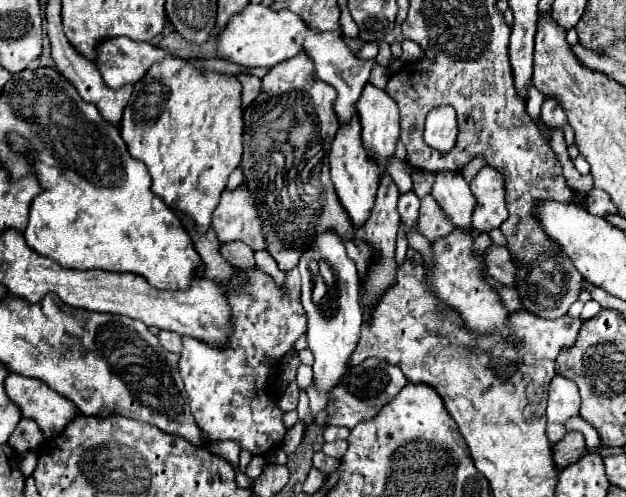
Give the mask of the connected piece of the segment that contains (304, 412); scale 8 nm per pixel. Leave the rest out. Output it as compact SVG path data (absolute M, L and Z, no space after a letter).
M300 390L299 402L298 402L296 410L298 412L299 420L301 420L302 422L305 422L305 427L307 431L307 428L313 422L312 421L313 418L310 413L309 398L308 398L306 391Z

